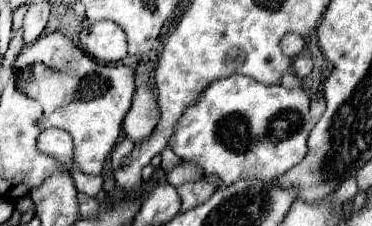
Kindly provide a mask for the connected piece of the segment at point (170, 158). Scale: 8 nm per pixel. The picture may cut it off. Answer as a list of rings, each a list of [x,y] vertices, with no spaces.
[[[170,148],[164,149],[160,154],[162,158],[160,167],[165,172],[173,169],[181,161],[181,159]]]

